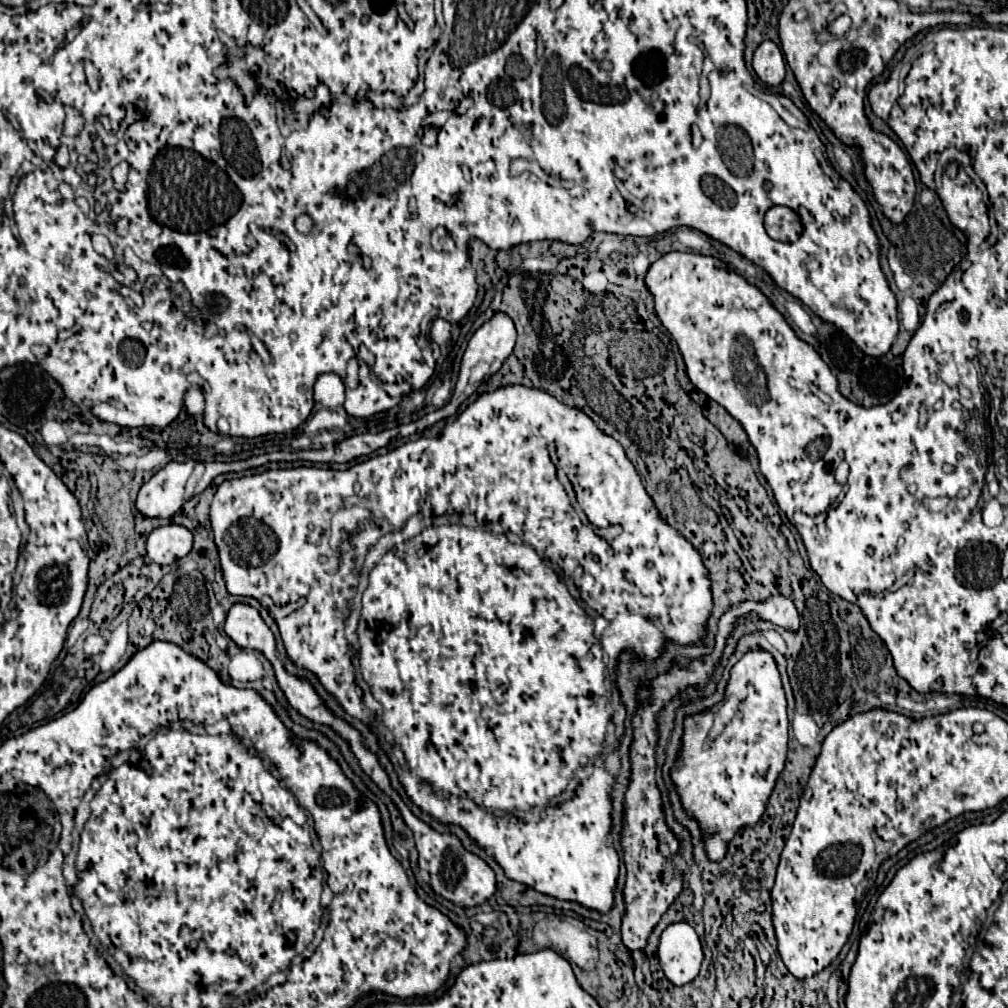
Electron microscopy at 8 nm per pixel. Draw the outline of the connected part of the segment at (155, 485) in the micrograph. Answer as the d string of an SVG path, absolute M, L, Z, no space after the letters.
M194 460L168 462L162 470L158 470L138 492L136 508L140 514L152 518L172 518L186 502L184 486L194 466Z

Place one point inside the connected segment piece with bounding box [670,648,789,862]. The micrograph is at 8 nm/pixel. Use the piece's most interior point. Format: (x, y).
(723, 799)

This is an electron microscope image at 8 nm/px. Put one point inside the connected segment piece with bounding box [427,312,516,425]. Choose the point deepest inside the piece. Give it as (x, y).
(493, 342)

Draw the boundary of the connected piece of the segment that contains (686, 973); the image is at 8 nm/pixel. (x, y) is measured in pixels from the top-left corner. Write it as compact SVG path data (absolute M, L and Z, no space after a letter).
M688 922L670 924L660 936L658 958L672 984L684 986L694 980L704 958L700 938L694 928Z

